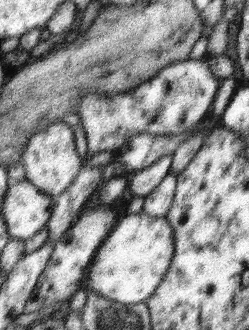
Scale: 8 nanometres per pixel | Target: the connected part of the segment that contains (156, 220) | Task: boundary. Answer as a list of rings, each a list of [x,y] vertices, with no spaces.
[[[124,214],[97,248],[88,267],[83,289],[124,305],[144,304],[155,293],[170,266],[175,245],[172,227],[164,217]]]

